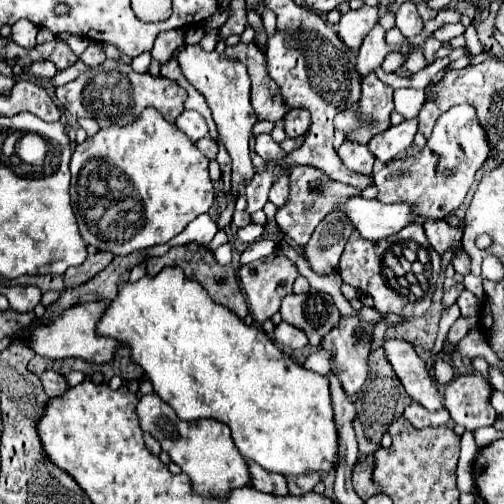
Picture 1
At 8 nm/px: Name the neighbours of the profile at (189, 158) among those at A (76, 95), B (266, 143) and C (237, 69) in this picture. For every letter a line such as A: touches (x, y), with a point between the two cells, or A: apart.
A: touches (136, 118)
B: apart
C: apart

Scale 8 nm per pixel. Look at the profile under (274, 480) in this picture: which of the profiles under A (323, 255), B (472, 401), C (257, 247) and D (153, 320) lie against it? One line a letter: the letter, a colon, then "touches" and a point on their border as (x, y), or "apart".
A: apart
B: apart
C: apart
D: touches (266, 469)

